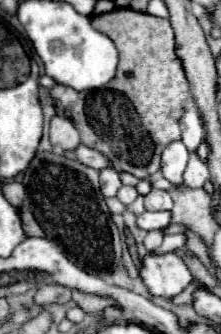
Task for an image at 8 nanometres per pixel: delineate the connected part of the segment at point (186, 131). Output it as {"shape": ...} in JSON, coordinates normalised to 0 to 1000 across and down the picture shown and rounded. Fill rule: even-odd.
{"shape":[[[846,329],[819,353],[819,419],[846,437],[855,455],[891,455],[900,431],[928,419],[928,383],[919,359],[891,329]]]}

